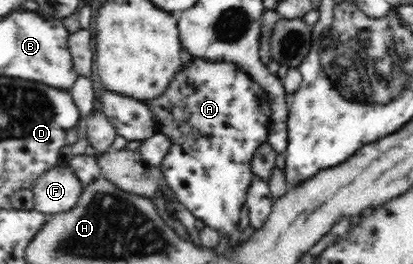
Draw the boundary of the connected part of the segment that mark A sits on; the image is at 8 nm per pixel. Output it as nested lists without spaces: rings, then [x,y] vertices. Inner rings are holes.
[[[192,58],[180,67],[165,92],[156,99],[143,100],[153,113],[158,125],[157,133],[167,135],[171,148],[160,164],[161,173],[170,190],[187,210],[205,225],[219,230],[231,240],[240,240],[237,222],[246,196],[255,176],[251,168],[256,150],[268,143],[268,129],[271,124],[272,98],[264,88],[245,71],[233,63],[210,62]]]

